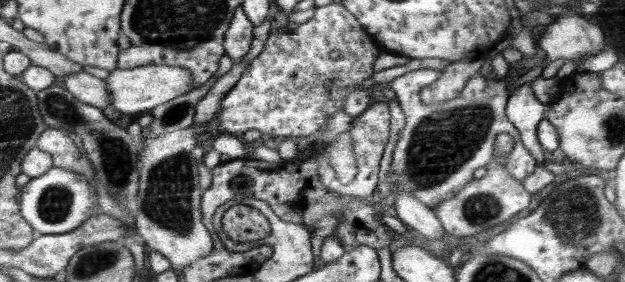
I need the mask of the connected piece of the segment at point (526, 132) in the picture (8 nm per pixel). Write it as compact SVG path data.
M531 82L523 83L509 94L505 115L518 129L524 147L535 157L536 166L541 166L549 156L537 136L538 124L545 119L546 105L536 99Z

